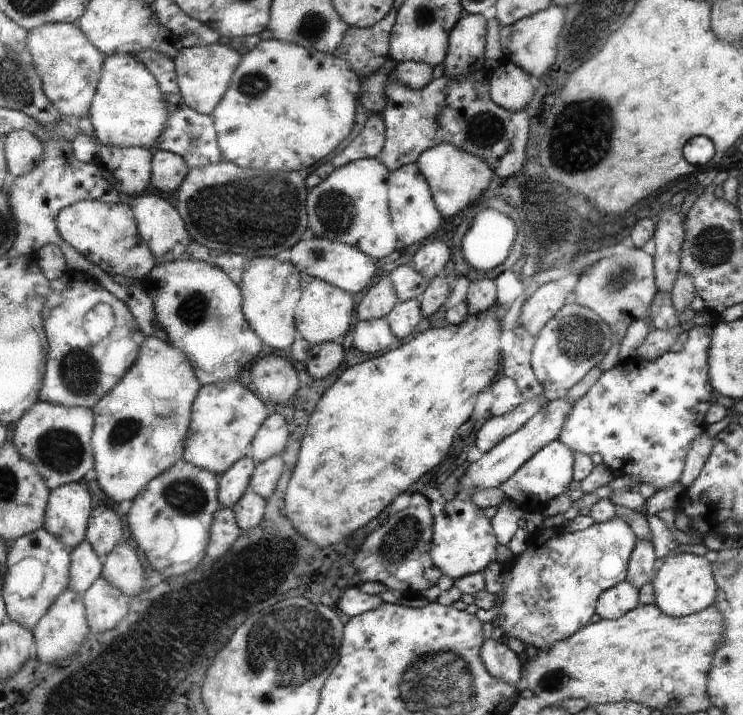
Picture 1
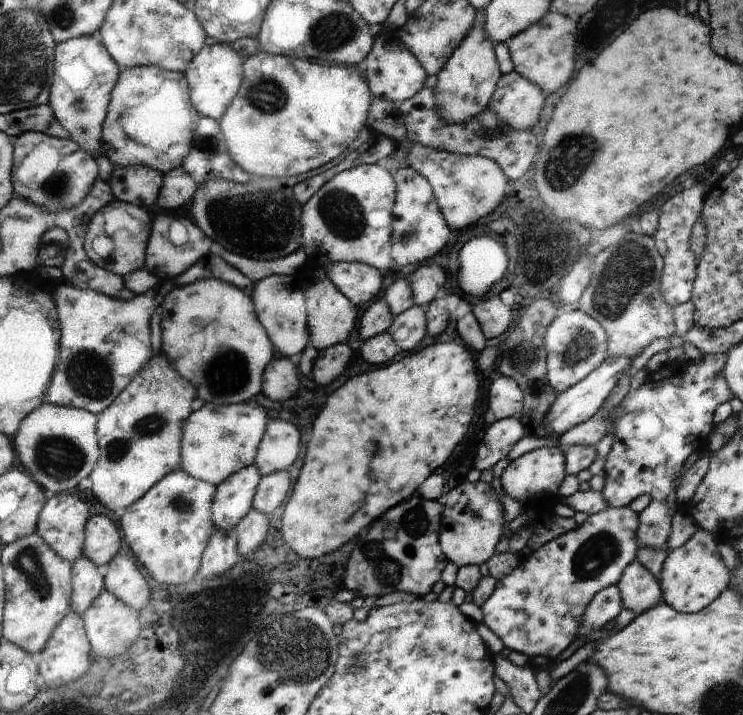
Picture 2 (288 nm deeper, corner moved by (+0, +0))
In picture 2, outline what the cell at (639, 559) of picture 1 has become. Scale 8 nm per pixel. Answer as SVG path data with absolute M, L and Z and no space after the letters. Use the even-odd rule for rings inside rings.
M633 560L625 568L623 578L617 582L617 588L621 592L623 608L633 610L635 616L647 612L663 600L659 580L637 560Z

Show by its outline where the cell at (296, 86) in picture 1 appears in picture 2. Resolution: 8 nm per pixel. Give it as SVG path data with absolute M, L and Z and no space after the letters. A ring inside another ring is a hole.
M259 50L245 60L245 82L221 118L221 130L233 160L251 176L299 176L341 156L367 126L371 110L373 90L355 66L319 66Z

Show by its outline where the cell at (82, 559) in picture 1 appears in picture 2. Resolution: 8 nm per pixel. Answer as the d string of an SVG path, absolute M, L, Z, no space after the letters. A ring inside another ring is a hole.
M83 556L77 560L73 570L73 612L83 616L105 592L105 588L105 570L99 568L91 558Z

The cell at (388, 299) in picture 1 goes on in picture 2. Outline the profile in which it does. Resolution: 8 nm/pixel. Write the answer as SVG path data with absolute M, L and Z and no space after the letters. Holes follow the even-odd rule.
M381 296L377 300L373 300L365 310L363 310L363 318L359 324L359 332L363 336L363 340L371 340L379 334L385 334L391 330L393 320L395 320L395 312L389 306L389 302Z

